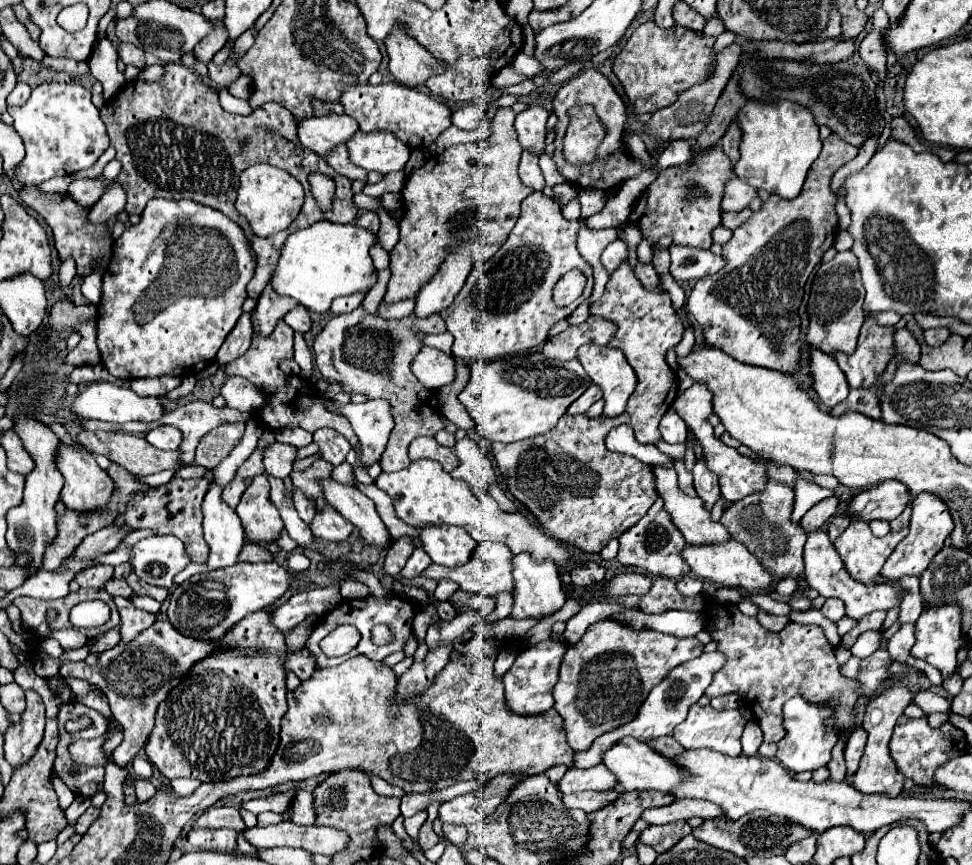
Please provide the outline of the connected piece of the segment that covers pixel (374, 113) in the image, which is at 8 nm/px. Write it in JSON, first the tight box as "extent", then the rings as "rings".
{"extent":[340,83,452,149],"rings":[[[380,83],[380,85],[350,85],[344,87],[340,103],[346,107],[346,115],[354,117],[360,131],[392,131],[400,141],[410,145],[410,149],[426,149],[434,143],[440,133],[452,127],[452,111],[432,99],[428,93],[404,87],[400,83]]]}

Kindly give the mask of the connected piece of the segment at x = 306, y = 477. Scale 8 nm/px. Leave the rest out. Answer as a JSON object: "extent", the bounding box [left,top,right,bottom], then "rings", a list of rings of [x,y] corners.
{"extent":[290,459,334,511],"rings":[[[318,459],[308,469],[304,469],[304,471],[292,471],[292,475],[290,475],[294,487],[298,487],[314,503],[316,511],[322,511],[324,507],[328,507],[328,501],[324,499],[322,481],[330,479],[332,469],[334,469],[332,463],[328,463],[324,459]]]}

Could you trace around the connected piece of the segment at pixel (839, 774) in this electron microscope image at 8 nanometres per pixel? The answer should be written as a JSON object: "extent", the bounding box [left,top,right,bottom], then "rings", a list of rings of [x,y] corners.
{"extent":[826,741,846,781],"rings":[[[838,741],[836,747],[832,749],[832,759],[826,765],[830,771],[832,781],[842,781],[846,777],[846,765],[844,765],[844,741]]]}

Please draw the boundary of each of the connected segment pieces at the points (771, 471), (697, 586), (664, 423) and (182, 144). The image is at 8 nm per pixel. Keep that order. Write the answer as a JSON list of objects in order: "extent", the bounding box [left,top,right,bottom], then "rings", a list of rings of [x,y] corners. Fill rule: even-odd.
[{"extent":[768,465,798,489],"rings":[[[770,465],[768,467],[768,477],[772,481],[780,481],[780,483],[784,483],[784,485],[788,485],[788,487],[794,489],[796,479],[798,479],[798,471],[792,469],[792,467],[788,467],[788,465]]]},{"extent":[676,577,702,597],"rings":[[[682,577],[680,581],[676,581],[676,589],[684,595],[684,597],[696,597],[702,591],[702,581],[698,577]]]},{"extent":[660,409,688,443],"rings":[[[670,409],[660,421],[660,433],[666,443],[684,443],[688,437],[688,427],[682,417],[674,409]]]},{"extent":[102,63,358,299],"rings":[[[170,63],[164,65],[164,69],[166,73],[162,81],[130,81],[126,83],[124,91],[114,97],[114,101],[102,107],[102,117],[108,125],[110,143],[116,149],[116,159],[122,163],[122,173],[118,175],[118,181],[124,185],[124,189],[128,189],[126,211],[130,215],[140,215],[146,203],[160,195],[160,185],[176,185],[178,199],[194,199],[198,203],[216,207],[218,211],[240,223],[240,227],[244,229],[246,221],[234,209],[240,171],[254,163],[272,163],[280,169],[288,169],[288,173],[292,173],[292,177],[296,177],[306,191],[304,207],[296,217],[294,225],[266,239],[254,237],[248,233],[248,229],[244,229],[248,239],[252,241],[258,263],[256,275],[248,283],[248,295],[252,299],[260,297],[262,289],[268,285],[276,269],[280,249],[284,247],[286,237],[302,227],[308,227],[310,223],[326,219],[326,213],[318,207],[312,195],[308,177],[312,173],[322,173],[334,179],[336,193],[332,197],[330,209],[330,221],[334,223],[354,223],[356,219],[358,209],[352,203],[352,183],[350,179],[340,177],[332,167],[328,167],[322,157],[316,157],[316,153],[300,145],[300,139],[296,135],[296,119],[284,105],[266,103],[248,117],[234,115],[220,107],[218,93],[212,87],[204,85],[204,81],[188,67]],[[268,123],[272,123],[272,129],[268,127]]]}]

